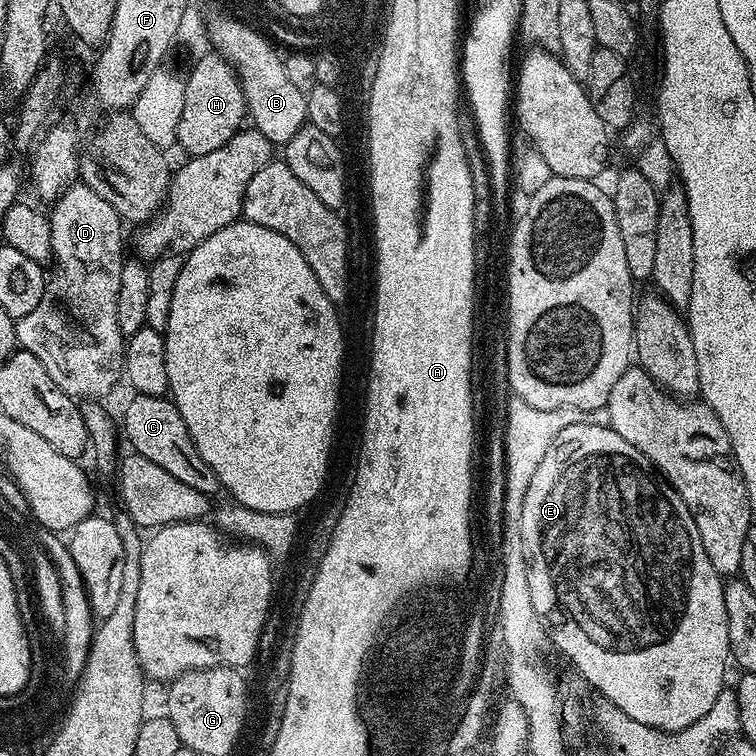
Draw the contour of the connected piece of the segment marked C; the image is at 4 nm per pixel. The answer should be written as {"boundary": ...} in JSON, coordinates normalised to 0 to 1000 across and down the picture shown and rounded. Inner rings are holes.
{"boundary":[[[184,521],[176,522],[176,525],[176,529],[164,540],[164,561],[161,556],[161,571],[163,575],[164,571],[169,575],[169,582],[175,586],[173,597],[188,606],[198,606],[198,611],[214,616],[214,622],[230,627],[230,632],[235,632],[235,638],[246,638],[246,643],[253,643],[255,648],[276,653],[290,652],[292,643],[288,638],[288,627],[283,627],[283,622],[278,622],[278,616],[272,616],[272,606],[267,606],[267,601],[262,601],[262,590],[257,590],[257,585],[251,579],[251,569],[246,569],[246,558],[241,558],[241,548],[226,528]]]}

